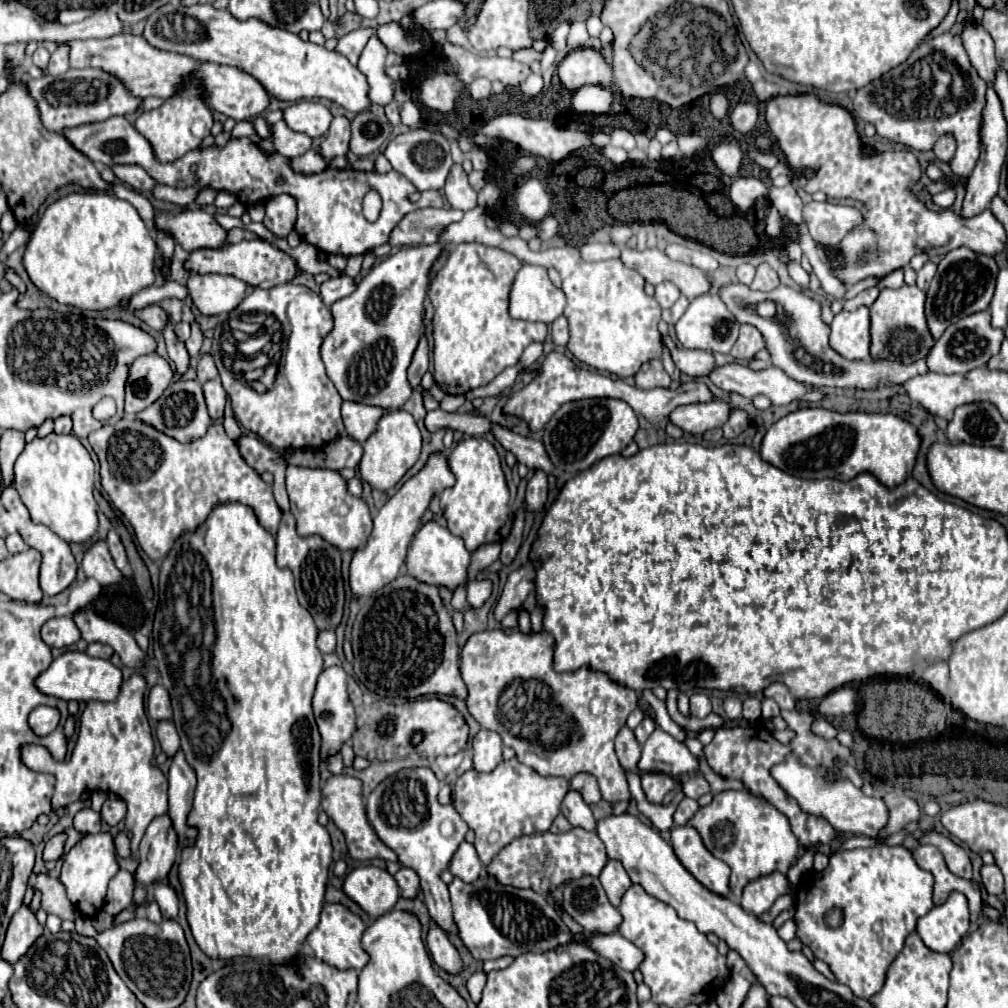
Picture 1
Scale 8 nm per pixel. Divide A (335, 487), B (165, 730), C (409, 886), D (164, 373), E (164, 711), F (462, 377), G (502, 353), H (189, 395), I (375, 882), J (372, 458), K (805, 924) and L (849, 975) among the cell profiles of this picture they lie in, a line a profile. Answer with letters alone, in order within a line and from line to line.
A
B
C
D
E
F G
H
I
J
K L

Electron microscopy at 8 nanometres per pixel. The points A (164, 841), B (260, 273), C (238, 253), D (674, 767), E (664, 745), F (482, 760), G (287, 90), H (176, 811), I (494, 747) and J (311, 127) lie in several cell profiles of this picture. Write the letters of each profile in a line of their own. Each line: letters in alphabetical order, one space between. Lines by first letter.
A
B C
D E
F I
G
H
J

